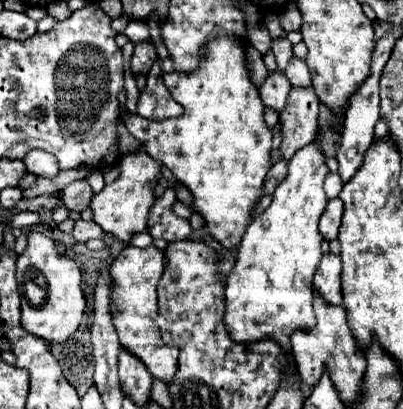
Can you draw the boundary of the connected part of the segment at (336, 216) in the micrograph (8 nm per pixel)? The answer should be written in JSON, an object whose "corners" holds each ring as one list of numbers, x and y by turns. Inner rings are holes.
{"corners":[[331,199,325,213,321,215,321,221,319,221,319,231,321,231,323,239,331,241,337,237,339,227,341,227,341,217,343,217,343,201]]}

